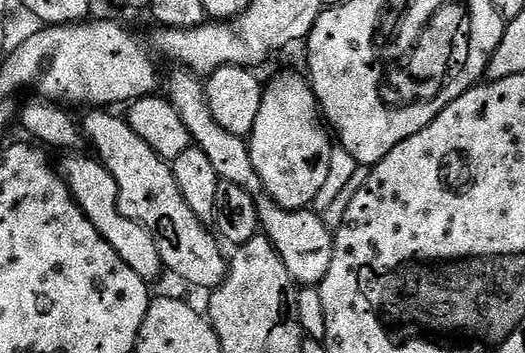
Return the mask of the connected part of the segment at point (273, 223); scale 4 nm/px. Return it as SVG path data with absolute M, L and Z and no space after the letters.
M173 69L169 80L164 80L163 91L169 100L169 104L175 109L175 113L183 119L183 125L187 125L187 133L190 140L200 151L207 155L208 160L215 169L218 180L226 183L234 183L256 197L257 222L265 238L275 245L283 265L287 265L287 273L291 273L294 283L298 285L317 285L327 273L327 269L333 260L333 236L334 232L313 212L313 209L300 211L288 211L277 206L268 195L262 193L261 182L255 173L255 169L249 160L249 145L242 136L235 133L227 133L211 117L211 109L205 100L205 89L202 80L192 71Z

